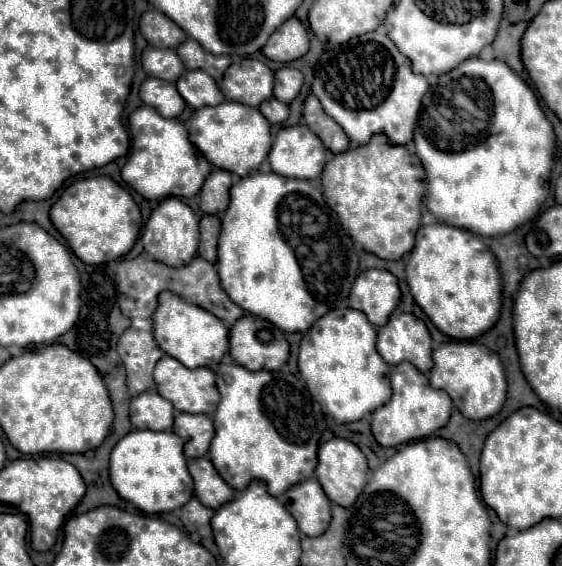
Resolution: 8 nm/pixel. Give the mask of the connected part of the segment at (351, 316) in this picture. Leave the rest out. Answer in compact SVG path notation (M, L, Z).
M347 307L333 309L313 323L307 337L311 343L301 343L299 347L299 371L313 399L317 399L335 421L359 421L391 399L391 385L387 379L389 365L377 353L377 331L361 311Z

